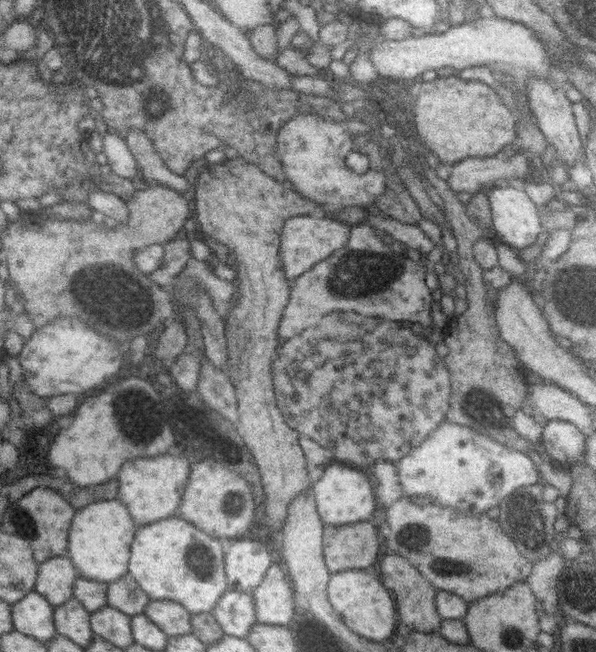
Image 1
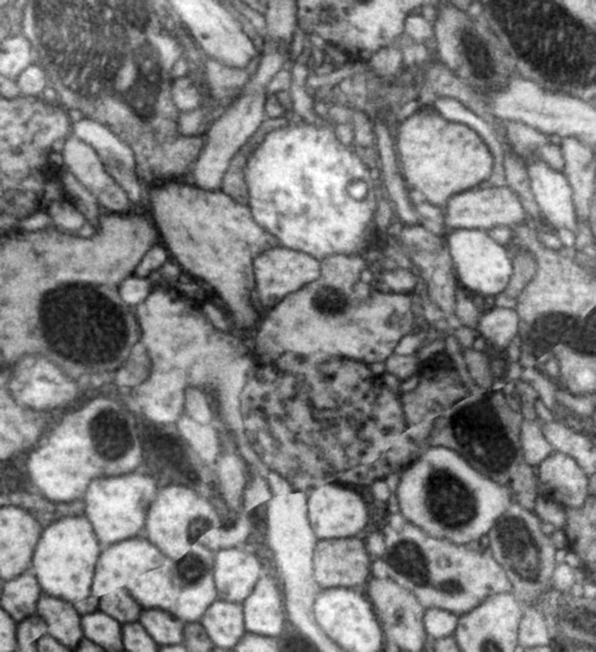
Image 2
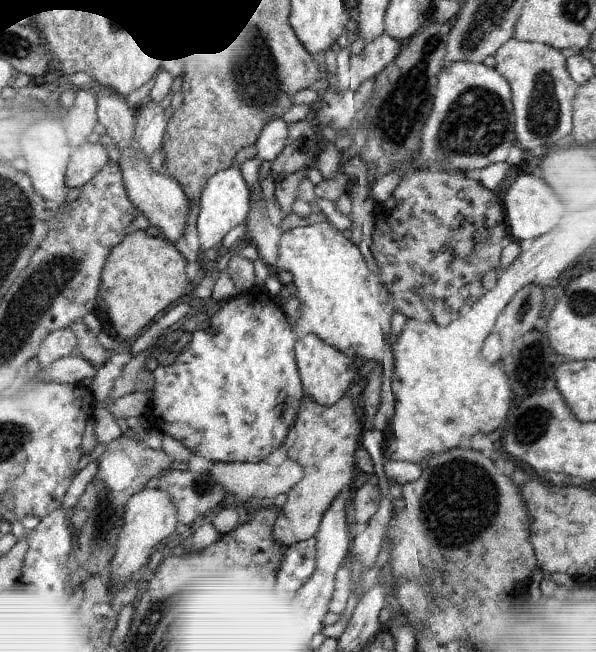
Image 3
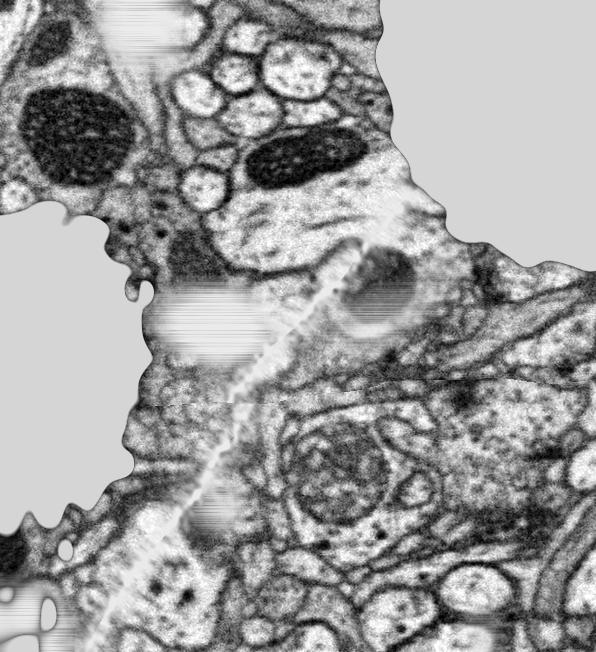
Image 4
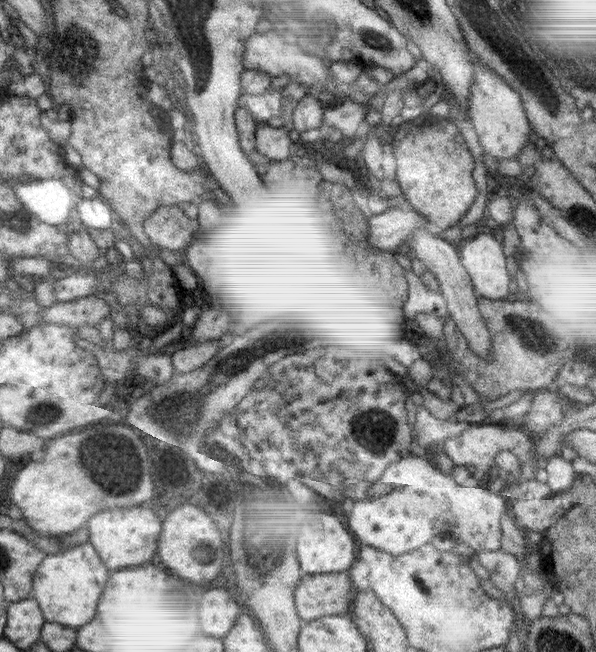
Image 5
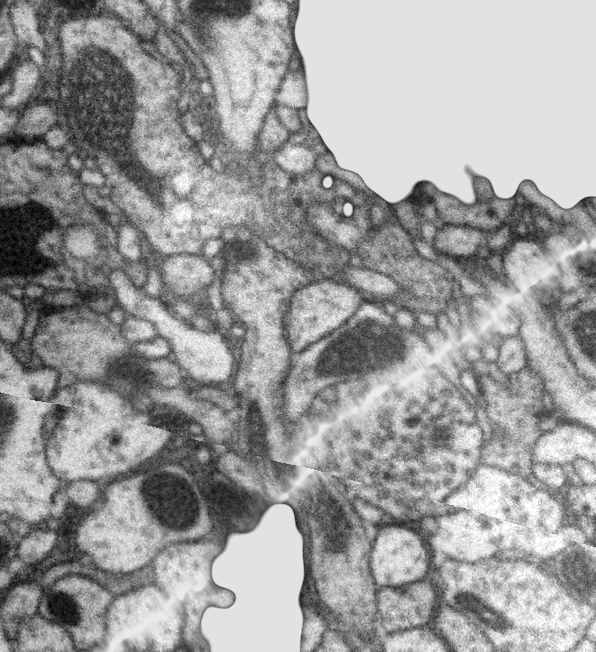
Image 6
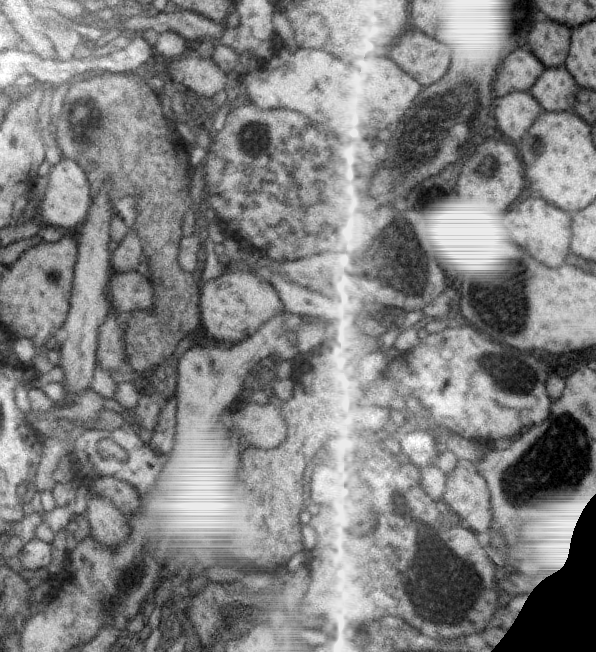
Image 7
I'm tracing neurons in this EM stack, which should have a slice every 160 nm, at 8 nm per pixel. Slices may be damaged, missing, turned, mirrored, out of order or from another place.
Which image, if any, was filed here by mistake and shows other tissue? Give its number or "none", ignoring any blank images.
4

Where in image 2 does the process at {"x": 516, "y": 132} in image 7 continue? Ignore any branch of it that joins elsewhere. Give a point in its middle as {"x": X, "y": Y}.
{"x": 237, "y": 574}

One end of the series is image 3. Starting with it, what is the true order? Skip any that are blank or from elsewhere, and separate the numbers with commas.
3, 2, 1, 6, 5, 7

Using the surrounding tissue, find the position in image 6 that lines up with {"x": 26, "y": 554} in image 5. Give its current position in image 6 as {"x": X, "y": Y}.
{"x": 87, "y": 600}

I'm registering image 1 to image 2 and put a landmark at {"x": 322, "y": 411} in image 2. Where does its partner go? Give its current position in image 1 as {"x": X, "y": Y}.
{"x": 354, "y": 378}

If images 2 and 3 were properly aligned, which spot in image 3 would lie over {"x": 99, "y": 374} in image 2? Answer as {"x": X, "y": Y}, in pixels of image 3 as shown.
{"x": 491, "y": 467}

